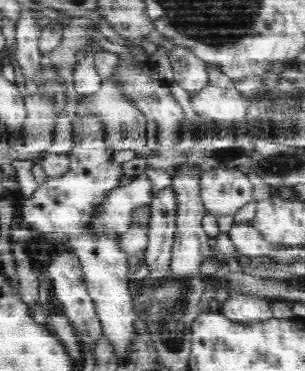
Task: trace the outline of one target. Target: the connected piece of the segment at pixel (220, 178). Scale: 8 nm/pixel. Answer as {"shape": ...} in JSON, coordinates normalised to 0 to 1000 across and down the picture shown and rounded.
{"shape":[[[695,445],[685,453],[689,458],[675,458],[652,474],[652,518],[679,577],[708,585],[767,580],[800,550],[836,539],[833,496],[803,461],[725,445]]]}

